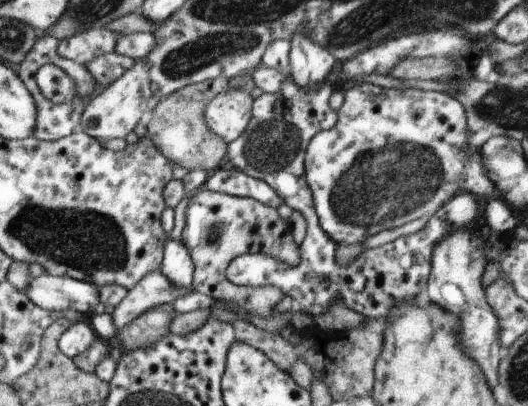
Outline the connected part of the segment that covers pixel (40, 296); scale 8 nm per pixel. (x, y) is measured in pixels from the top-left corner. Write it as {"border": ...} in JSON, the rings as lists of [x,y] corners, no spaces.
{"border":[[[44,274],[41,277],[29,281],[24,294],[33,303],[47,311],[64,312],[65,310],[77,311],[77,313],[91,314],[99,304],[99,288],[88,281],[76,280],[67,276],[54,276]]]}

